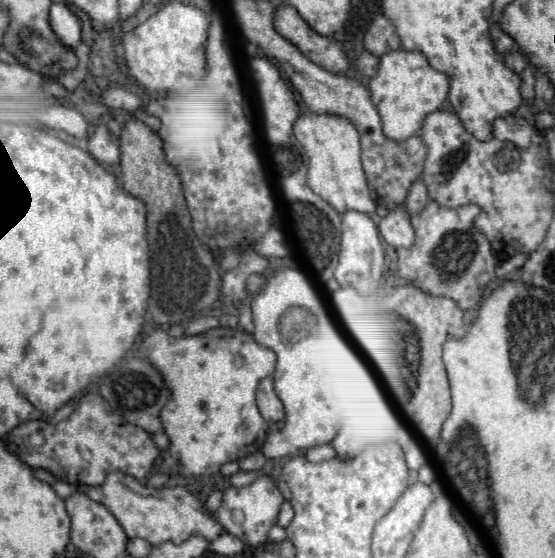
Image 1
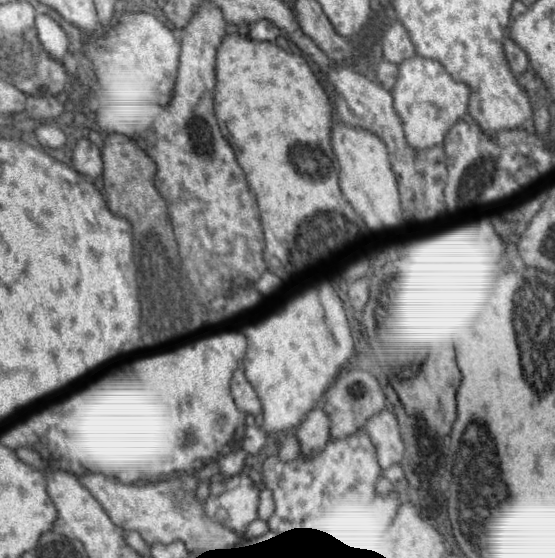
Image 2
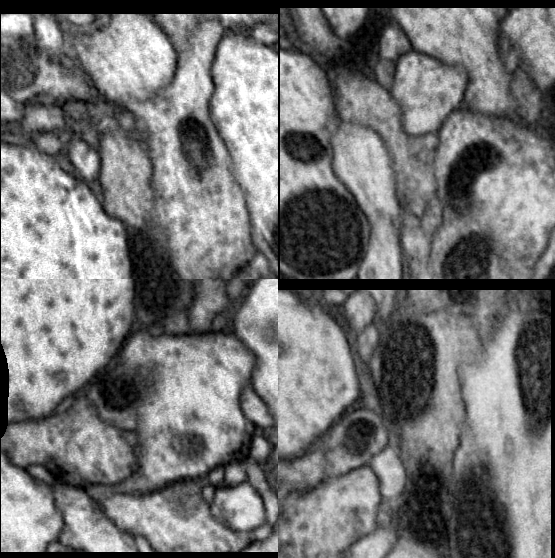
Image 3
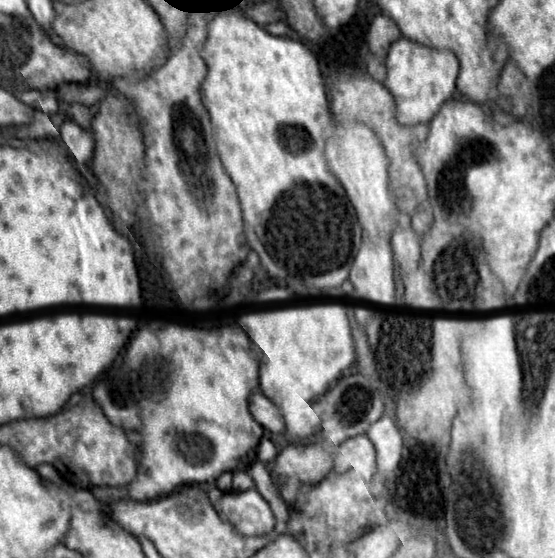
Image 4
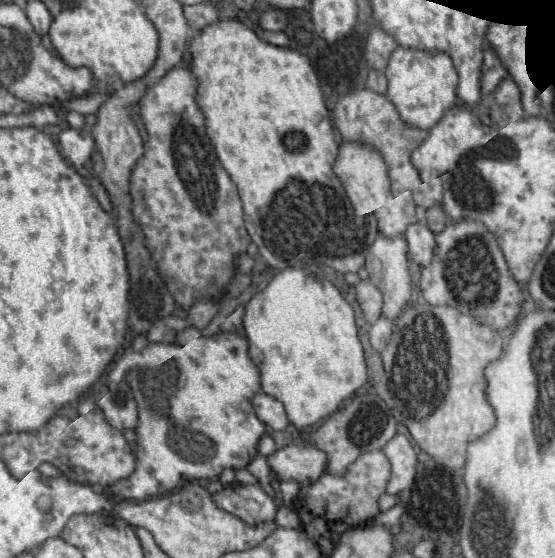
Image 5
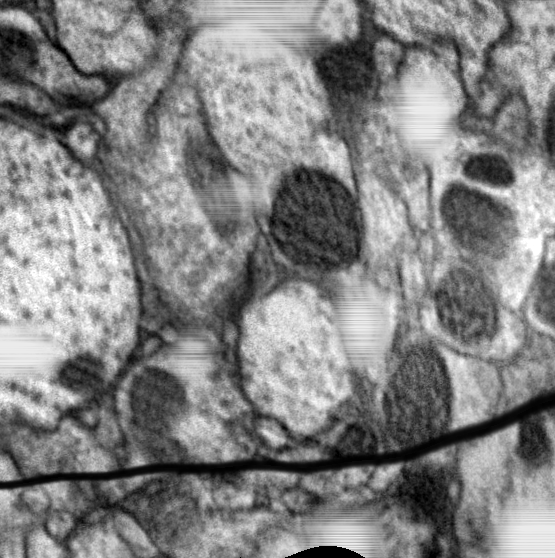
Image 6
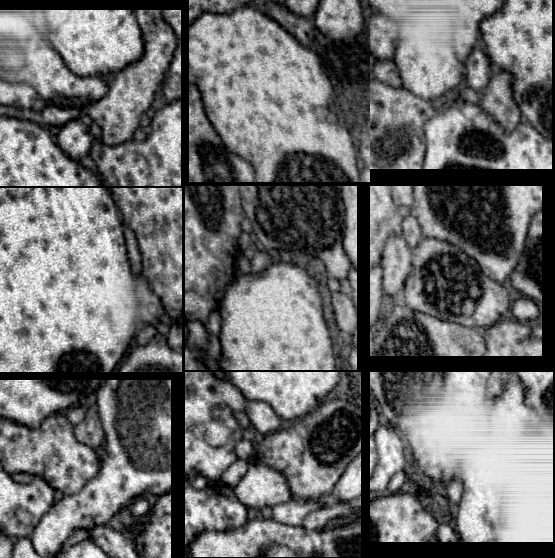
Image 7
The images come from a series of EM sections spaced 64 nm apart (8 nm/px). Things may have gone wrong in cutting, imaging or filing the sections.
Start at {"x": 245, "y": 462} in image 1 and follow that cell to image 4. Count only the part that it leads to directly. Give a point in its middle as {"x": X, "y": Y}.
{"x": 242, "y": 481}

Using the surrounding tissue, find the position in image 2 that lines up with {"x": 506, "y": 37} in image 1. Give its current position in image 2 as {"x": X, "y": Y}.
{"x": 521, "y": 48}

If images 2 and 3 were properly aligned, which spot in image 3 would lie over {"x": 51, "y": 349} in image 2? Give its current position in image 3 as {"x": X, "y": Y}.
{"x": 44, "y": 324}

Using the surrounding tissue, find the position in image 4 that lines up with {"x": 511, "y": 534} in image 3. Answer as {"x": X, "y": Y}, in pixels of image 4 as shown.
{"x": 508, "y": 506}

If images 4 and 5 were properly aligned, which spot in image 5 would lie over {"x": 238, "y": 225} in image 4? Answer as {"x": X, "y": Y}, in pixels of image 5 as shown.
{"x": 237, "y": 220}

